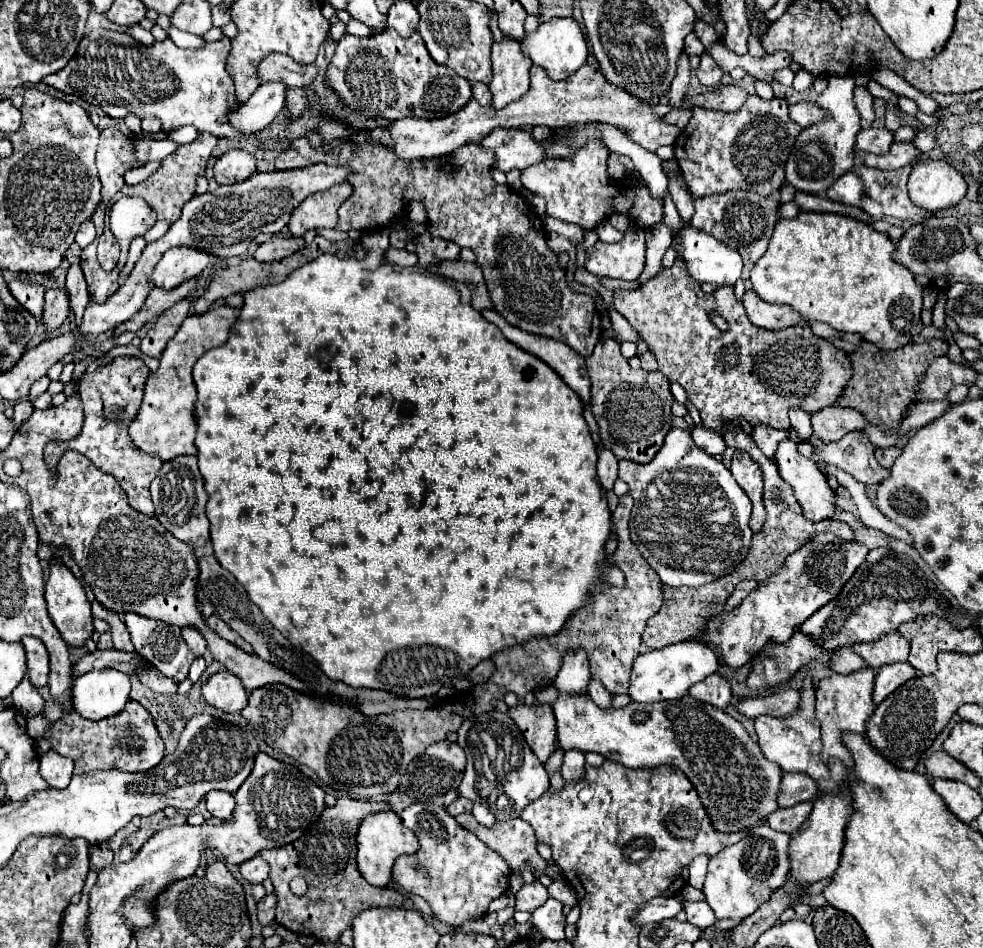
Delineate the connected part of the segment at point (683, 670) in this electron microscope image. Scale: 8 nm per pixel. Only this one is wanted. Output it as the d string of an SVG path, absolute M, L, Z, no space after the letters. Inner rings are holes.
M680 641L674 645L668 645L664 649L646 651L636 657L632 665L632 677L630 677L630 689L628 695L632 701L638 703L656 703L656 701L668 701L668 699L680 699L688 693L690 685L704 681L710 673L718 671L716 655L698 641Z

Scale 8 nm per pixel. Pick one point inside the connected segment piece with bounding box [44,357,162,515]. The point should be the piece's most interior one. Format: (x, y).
(111, 395)

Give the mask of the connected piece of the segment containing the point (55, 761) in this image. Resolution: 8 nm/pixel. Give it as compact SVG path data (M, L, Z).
M48 751L46 755L40 757L40 775L54 789L68 787L68 783L72 779L72 769L74 769L72 761L58 755L56 751Z

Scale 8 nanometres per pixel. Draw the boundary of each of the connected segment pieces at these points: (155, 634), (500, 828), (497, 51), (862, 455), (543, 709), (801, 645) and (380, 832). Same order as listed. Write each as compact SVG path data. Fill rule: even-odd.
M126 613L124 615L124 623L128 627L130 639L136 647L136 651L154 667L158 669L162 675L170 677L172 681L180 683L188 677L188 669L192 665L192 661L196 659L196 655L188 649L188 645L184 643L182 635L180 635L180 627L176 625L168 625L164 621L156 621L156 619L148 619L148 617L140 617L136 613Z
M462 813L456 821L478 835L490 849L504 857L512 871L544 871L546 861L536 851L536 837L530 823L522 819L512 819L504 823L496 823L494 827L480 825L472 813Z
M502 39L502 43L492 45L492 81L490 81L490 93L492 93L492 107L502 109L504 105L520 99L530 85L530 67L532 61L522 53L520 43L514 39Z
M858 431L848 433L840 441L828 445L822 443L816 435L812 435L808 437L808 443L814 447L812 455L814 463L824 461L838 469L844 469L864 485L882 483L888 477L888 469L880 467L878 461L874 459L874 445Z
M518 703L508 709L508 715L514 719L522 735L526 737L532 751L544 763L556 749L556 725L550 705L524 705Z
M796 631L786 643L772 643L752 659L748 687L770 689L782 685L790 679L790 675L794 675L802 665L810 663L812 659L828 665L830 655L832 653L824 653L818 643L808 641L808 635Z
M394 811L368 815L358 829L358 869L362 877L374 887L392 885L392 867L400 855L412 855L420 849L418 837L400 823Z

